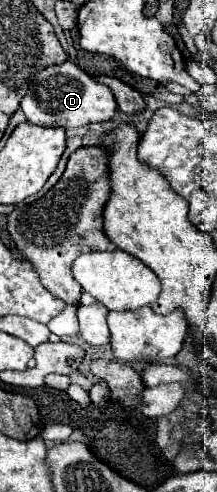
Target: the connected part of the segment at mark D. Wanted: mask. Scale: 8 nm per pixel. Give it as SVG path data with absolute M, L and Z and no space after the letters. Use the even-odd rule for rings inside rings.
M67 60L65 64L47 66L35 76L35 80L29 84L25 98L21 100L21 110L25 112L31 124L73 128L111 120L117 110L117 104L107 86L99 84L95 78L83 72L81 66Z

